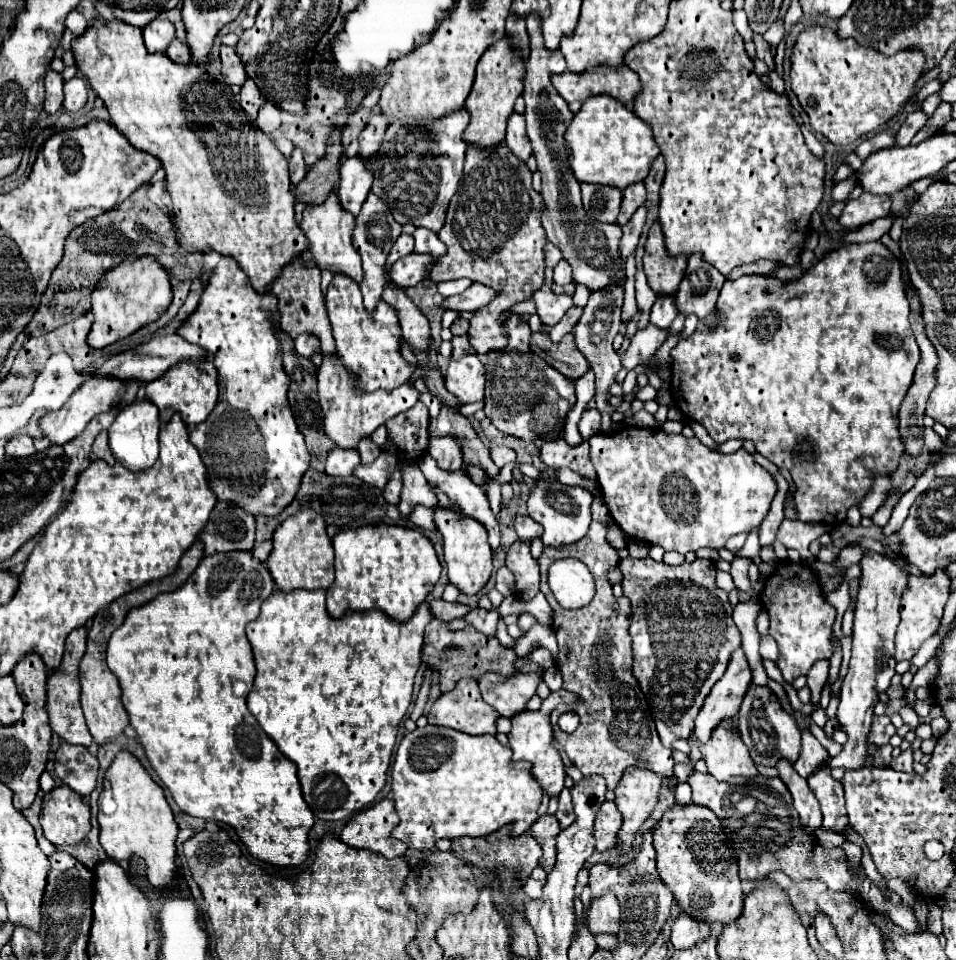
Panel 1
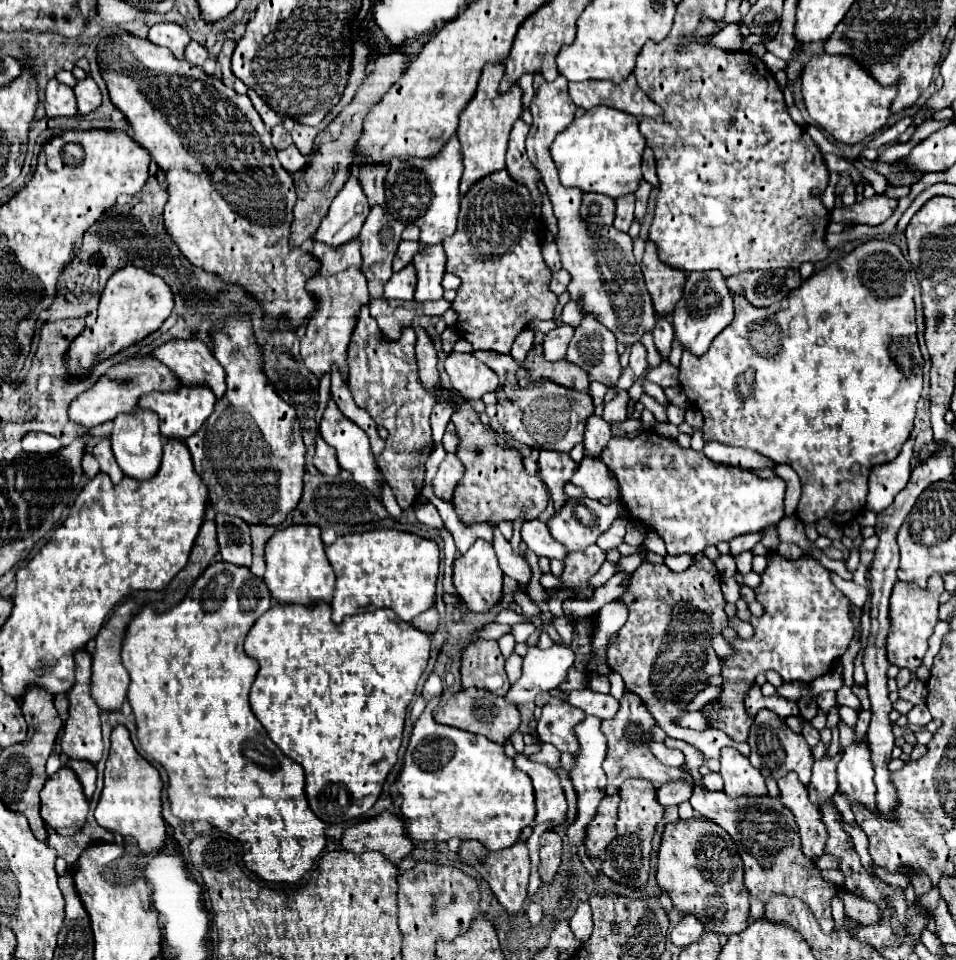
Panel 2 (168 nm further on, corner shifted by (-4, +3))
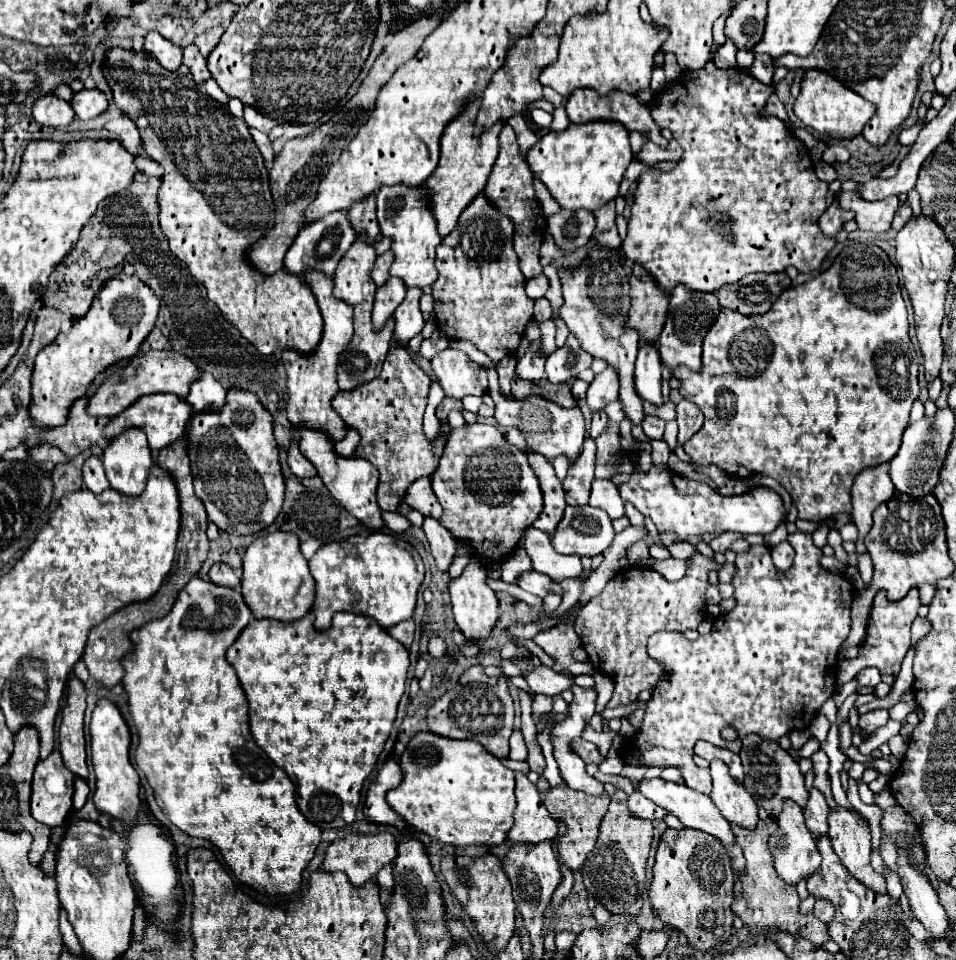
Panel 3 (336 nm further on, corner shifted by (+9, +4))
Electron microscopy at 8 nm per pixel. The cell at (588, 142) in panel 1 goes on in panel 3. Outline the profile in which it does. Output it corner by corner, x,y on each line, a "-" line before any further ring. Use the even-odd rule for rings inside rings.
591,121
573,123
561,133
545,133
527,153
527,165
535,179
539,179
551,197
563,209
595,211
607,201
613,201
627,165
633,159
629,147
629,133
619,123

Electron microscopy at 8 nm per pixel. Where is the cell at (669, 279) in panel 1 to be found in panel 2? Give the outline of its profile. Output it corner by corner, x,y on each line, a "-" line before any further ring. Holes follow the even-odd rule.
646,242
646,254
642,260
642,274
646,288
652,296
658,316
666,316
674,310
676,302
682,298
682,288
686,282
684,270
672,270
672,266
658,260
656,244

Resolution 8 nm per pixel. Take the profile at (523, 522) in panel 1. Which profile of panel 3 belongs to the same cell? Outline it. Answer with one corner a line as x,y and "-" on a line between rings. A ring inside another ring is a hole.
533,527
525,529
519,545
527,549
527,553
535,565
535,571
549,575
553,581
583,577
581,559
575,555
555,553
551,539
545,533
541,533
539,529
533,529

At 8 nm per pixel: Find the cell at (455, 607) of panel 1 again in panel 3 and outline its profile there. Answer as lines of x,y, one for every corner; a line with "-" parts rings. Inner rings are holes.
409,619
409,621
403,621
403,623
399,623
397,627
391,627
389,629
389,633
391,633
391,637
395,637
399,643
403,643
407,649
411,647
411,643
413,643
413,633
415,633
415,623

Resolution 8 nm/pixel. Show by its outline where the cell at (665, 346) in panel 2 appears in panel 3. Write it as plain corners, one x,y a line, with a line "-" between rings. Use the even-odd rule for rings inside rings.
643,341
639,345
639,355
635,361
635,391
641,399
653,403
655,407
663,405
661,371
663,367
661,367
655,345

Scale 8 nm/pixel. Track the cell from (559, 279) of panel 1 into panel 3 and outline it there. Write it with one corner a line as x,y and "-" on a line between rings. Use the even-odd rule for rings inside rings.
539,275
535,279
529,279
527,285
525,285
527,297
531,297
531,299
541,299
547,289
549,289
549,281
547,281
545,275

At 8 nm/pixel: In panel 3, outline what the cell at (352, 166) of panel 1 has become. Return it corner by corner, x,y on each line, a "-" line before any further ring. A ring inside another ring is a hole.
343,211
329,213
321,221
309,223
299,231
297,239
293,241
291,249
285,255
283,265
287,267
287,273
297,275
297,277
305,275
307,271
319,271
319,273
323,273
327,277
333,277
333,273
337,269
337,263
347,253
347,249
353,245
353,241
355,241
355,233
353,233
353,227
351,227
351,223
347,219
347,213
343,213

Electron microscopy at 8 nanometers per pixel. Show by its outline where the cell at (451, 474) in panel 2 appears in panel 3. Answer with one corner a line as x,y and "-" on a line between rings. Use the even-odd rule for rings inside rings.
419,479
415,483
409,485
407,495
405,495
405,503
413,509
417,509
423,517
433,517
439,519
441,517
441,505
431,489
431,481
429,479

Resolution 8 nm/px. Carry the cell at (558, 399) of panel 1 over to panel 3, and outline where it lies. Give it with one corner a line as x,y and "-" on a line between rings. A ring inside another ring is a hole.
489,369
487,373
489,373
489,395
495,401
495,419
499,421
499,425
517,427
525,435
529,447
537,453
543,453
547,459
565,455
569,461
575,461
575,457
579,457
579,449
583,449
585,441
585,421
579,407
563,409
547,399
525,399
525,401
517,401
513,397
505,399
499,393
497,371

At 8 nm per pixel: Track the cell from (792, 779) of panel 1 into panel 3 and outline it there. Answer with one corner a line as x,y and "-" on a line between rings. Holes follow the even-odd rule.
787,801
783,805
783,811
777,819
777,831
773,835
773,839
769,839
767,847
771,847
771,855
773,855
773,867
779,873
779,877
787,883
787,885
797,885
803,879
809,879
813,873
819,871
821,865
821,855
817,851
817,845
805,825
803,819
803,811
799,805
795,805
793,801

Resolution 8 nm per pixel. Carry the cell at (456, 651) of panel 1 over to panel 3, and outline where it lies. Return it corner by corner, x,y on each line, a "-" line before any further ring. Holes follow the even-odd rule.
475,665
475,667
467,669
467,671
461,675
459,681
465,683
465,685
467,685
467,683
487,683
487,685
497,685
497,677
487,677
481,665

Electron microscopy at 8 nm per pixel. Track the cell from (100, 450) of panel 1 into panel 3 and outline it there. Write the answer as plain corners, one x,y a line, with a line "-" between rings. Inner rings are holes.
89,457
83,465
83,483
89,491
93,491
95,495
103,493
109,487
109,481
105,477
105,469
99,457

